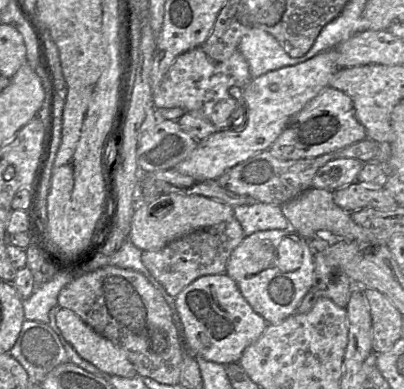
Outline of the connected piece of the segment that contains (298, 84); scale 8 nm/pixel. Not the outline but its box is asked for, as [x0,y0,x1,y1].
[174,48,339,180]

